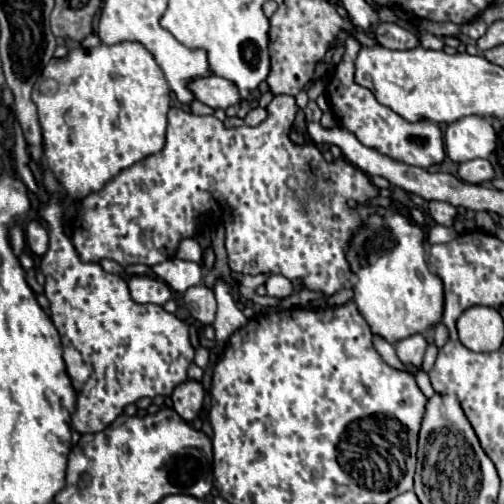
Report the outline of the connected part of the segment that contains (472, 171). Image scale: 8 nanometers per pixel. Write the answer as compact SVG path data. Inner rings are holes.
M469 160L459 164L459 178L469 184L481 184L493 178L493 166L489 160Z

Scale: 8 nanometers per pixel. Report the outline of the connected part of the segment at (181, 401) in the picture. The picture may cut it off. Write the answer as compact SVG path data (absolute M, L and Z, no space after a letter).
M187 380L183 384L179 384L179 388L175 388L171 400L173 400L173 410L185 420L185 422L193 422L201 408L203 408L203 386L199 382Z

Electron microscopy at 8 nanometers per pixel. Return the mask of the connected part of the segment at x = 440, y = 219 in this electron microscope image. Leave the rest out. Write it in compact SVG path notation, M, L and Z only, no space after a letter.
M429 202L429 214L437 224L453 226L455 216L457 216L457 208L447 202Z

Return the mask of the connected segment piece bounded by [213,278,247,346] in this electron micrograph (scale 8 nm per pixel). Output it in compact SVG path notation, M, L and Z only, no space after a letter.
M217 278L213 292L217 298L217 318L213 324L215 342L219 346L225 346L229 336L233 332L237 332L239 328L243 328L243 324L247 324L247 318L243 316L243 312L237 308L237 304L233 300L233 286L231 284L227 284L223 278Z

